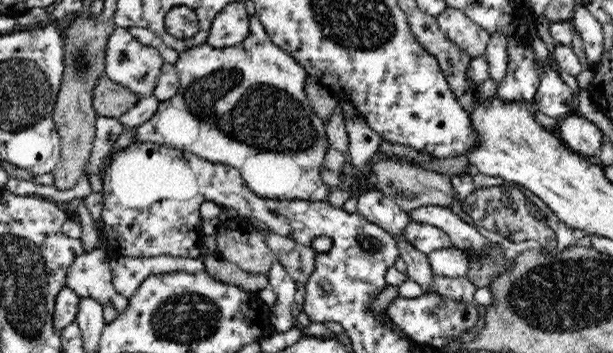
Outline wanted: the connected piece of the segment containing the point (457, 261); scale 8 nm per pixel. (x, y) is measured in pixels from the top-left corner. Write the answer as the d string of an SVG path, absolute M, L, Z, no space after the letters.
M452 246L451 248L435 250L431 254L427 254L427 258L434 274L447 278L467 277L469 260L467 260L467 253L461 249Z

